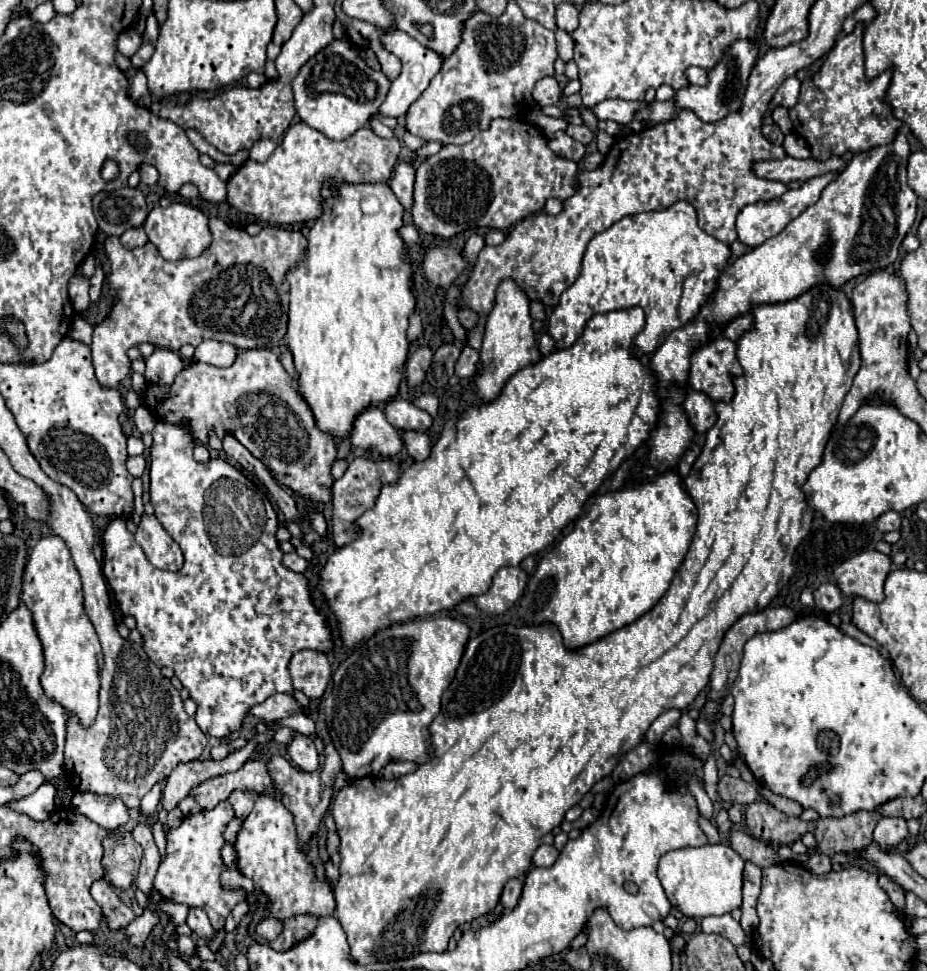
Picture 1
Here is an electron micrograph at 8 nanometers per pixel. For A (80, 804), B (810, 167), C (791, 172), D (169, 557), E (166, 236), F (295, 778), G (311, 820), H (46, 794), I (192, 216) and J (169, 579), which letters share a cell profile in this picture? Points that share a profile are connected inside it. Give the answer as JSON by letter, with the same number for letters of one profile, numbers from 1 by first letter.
{"A":1,"B":2,"C":2,"D":3,"E":4,"F":5,"G":5,"H":6,"I":4,"J":7}

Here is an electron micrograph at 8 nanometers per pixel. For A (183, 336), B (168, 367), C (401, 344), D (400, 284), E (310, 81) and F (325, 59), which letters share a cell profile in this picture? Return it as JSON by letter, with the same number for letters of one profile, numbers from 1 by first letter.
{"A":1,"B":2,"C":3,"D":3,"E":4,"F":4}

